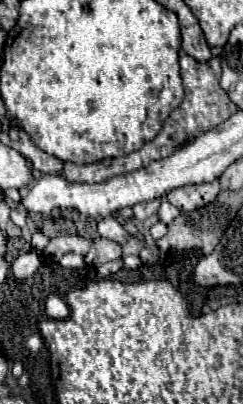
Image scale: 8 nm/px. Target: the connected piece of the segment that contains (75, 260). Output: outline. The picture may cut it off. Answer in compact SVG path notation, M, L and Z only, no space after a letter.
M68 253L63 255L58 261L64 268L81 270L86 267L85 259L82 255Z

